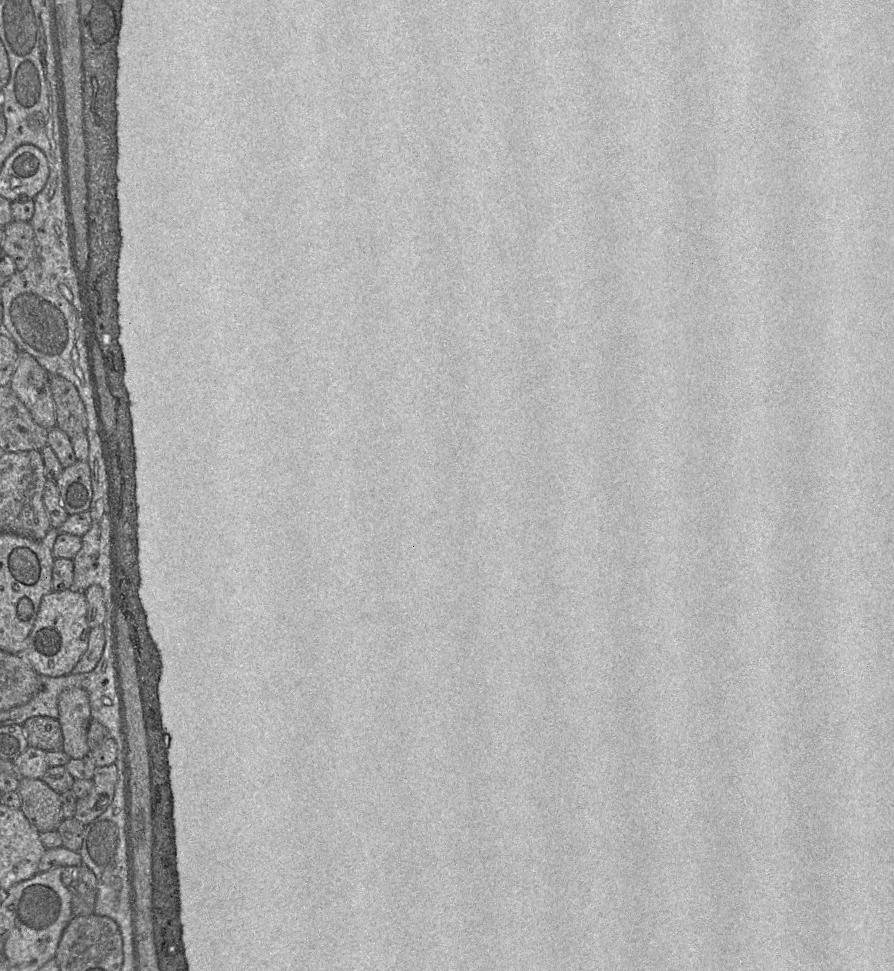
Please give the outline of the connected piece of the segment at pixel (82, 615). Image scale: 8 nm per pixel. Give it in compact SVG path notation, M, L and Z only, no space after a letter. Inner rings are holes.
M70 589L62 592L52 591L42 598L22 656L40 675L57 677L71 674L88 648L90 630L84 593Z

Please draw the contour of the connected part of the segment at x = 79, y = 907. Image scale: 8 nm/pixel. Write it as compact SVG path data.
M83 864L78 866L76 879L68 888L72 896L72 915L83 917L94 914L97 881L93 872Z

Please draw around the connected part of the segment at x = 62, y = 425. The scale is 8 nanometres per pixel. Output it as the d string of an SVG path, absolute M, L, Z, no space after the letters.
M50 375L50 389L55 403L56 426L70 438L85 433L86 412L74 384L61 376Z

